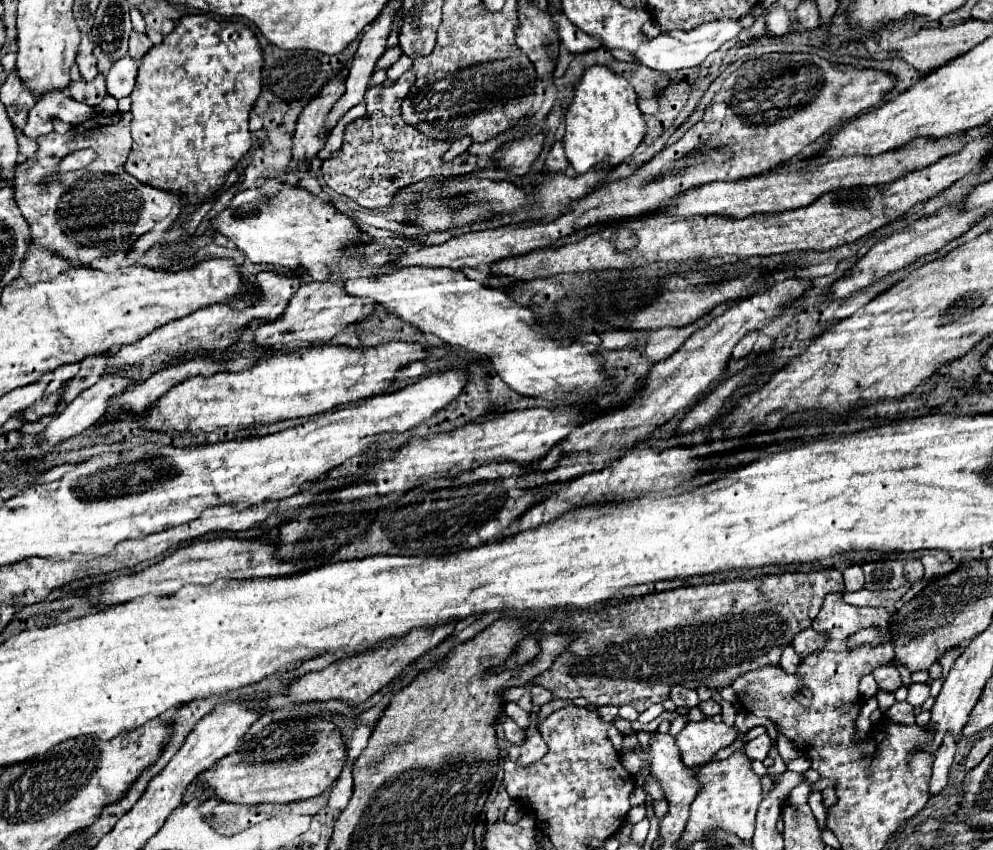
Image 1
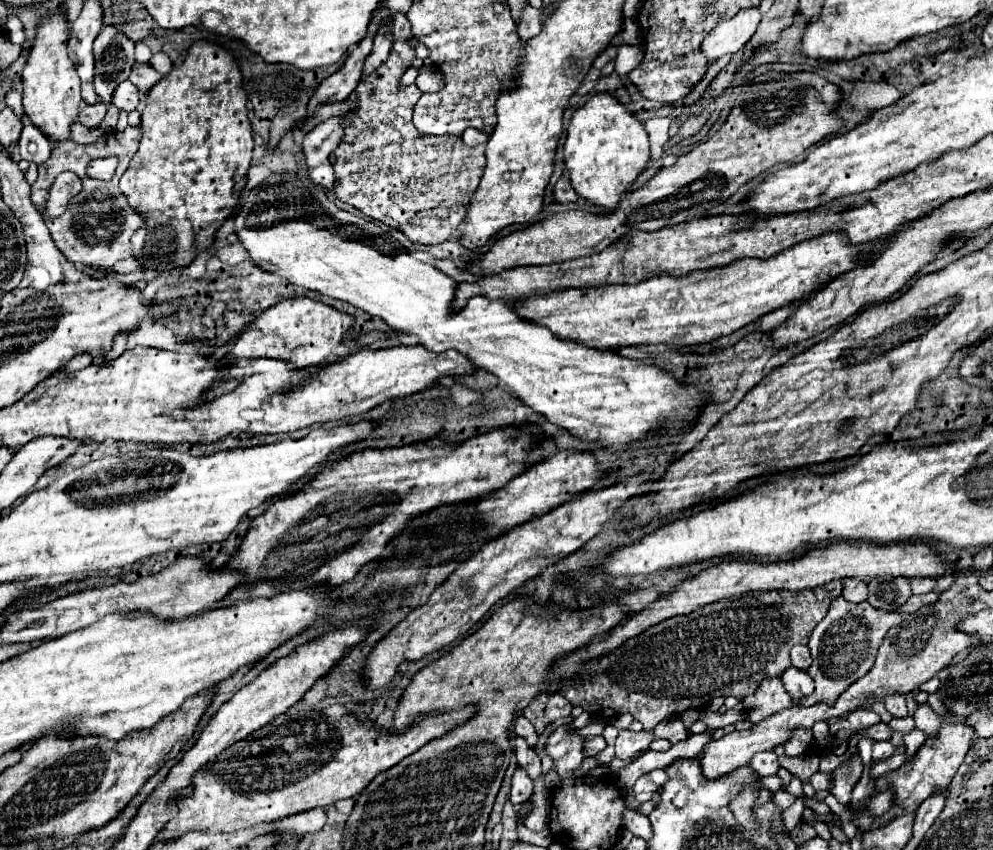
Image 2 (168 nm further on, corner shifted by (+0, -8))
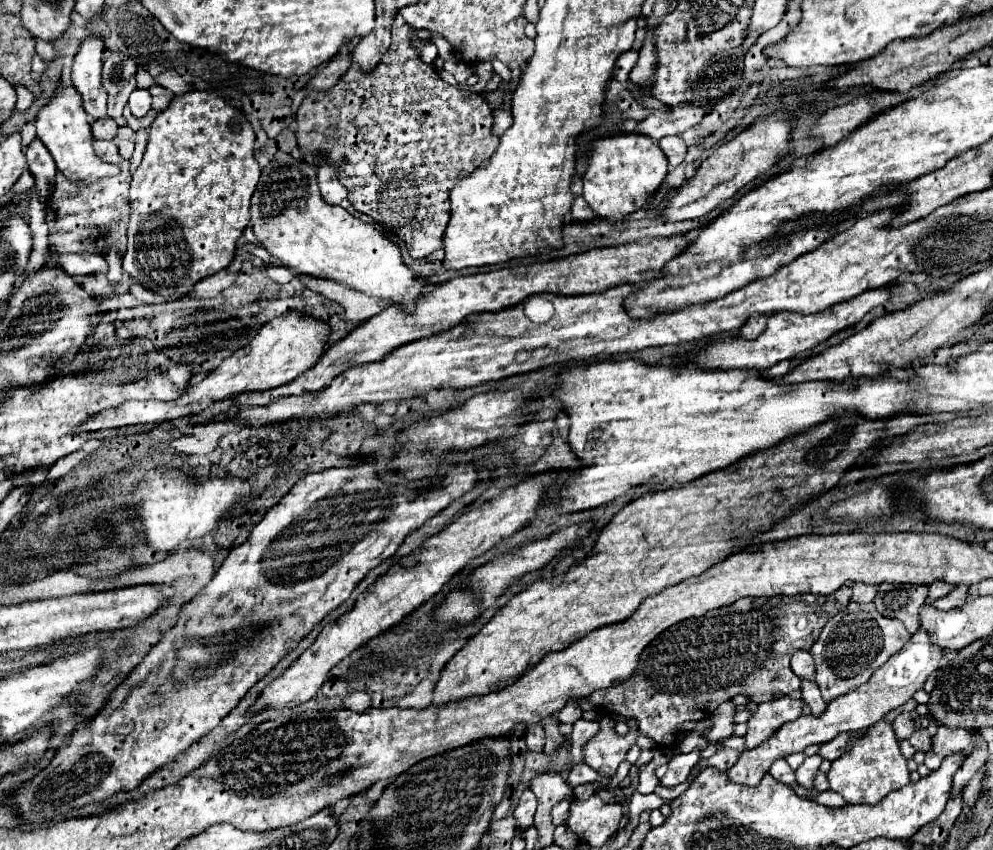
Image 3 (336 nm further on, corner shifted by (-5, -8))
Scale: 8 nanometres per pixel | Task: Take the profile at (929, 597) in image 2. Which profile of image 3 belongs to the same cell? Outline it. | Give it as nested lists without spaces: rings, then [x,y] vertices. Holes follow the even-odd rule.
[[[956,585],[948,597],[942,597],[942,601],[934,601],[932,605],[936,609],[956,609],[968,601],[968,595],[970,595],[970,589],[966,585]]]

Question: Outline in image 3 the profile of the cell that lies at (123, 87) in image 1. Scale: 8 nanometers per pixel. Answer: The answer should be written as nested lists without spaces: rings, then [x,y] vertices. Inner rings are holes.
[[[136,89],[128,99],[128,107],[134,117],[144,117],[150,111],[150,93]]]

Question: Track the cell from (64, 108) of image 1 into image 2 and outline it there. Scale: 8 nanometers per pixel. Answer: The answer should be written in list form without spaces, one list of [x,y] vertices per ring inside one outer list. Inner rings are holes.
[[[25,123],[23,131],[21,131],[21,137],[19,137],[19,155],[21,159],[25,161],[33,161],[33,163],[43,163],[49,159],[51,155],[51,147],[53,141],[49,141],[49,137],[39,129],[35,127],[33,123]]]

